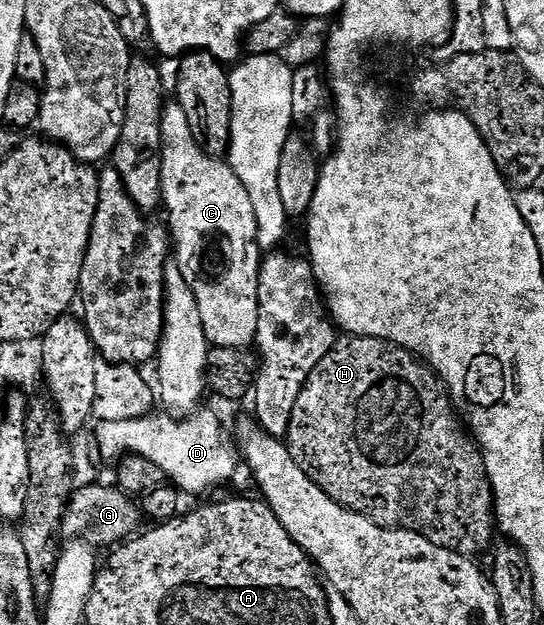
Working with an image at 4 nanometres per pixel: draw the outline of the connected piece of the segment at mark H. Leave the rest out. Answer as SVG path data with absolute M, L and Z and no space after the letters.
M352 334L339 337L328 352L328 356L324 356L324 360L320 360L320 364L316 364L316 368L308 376L300 400L292 412L290 431L286 434L285 441L289 445L290 455L294 457L296 464L300 464L300 468L304 468L307 476L344 508L363 514L377 526L383 526L385 530L411 530L432 540L432 544L440 548L454 550L457 554L478 556L474 554L484 553L489 548L494 534L496 535L496 518L492 513L494 492L490 488L486 465L478 443L468 433L467 427L458 426L458 422L460 423L460 418L445 382L437 377L418 355L405 350L402 346L397 346L394 342L387 342L385 338L369 338Z

